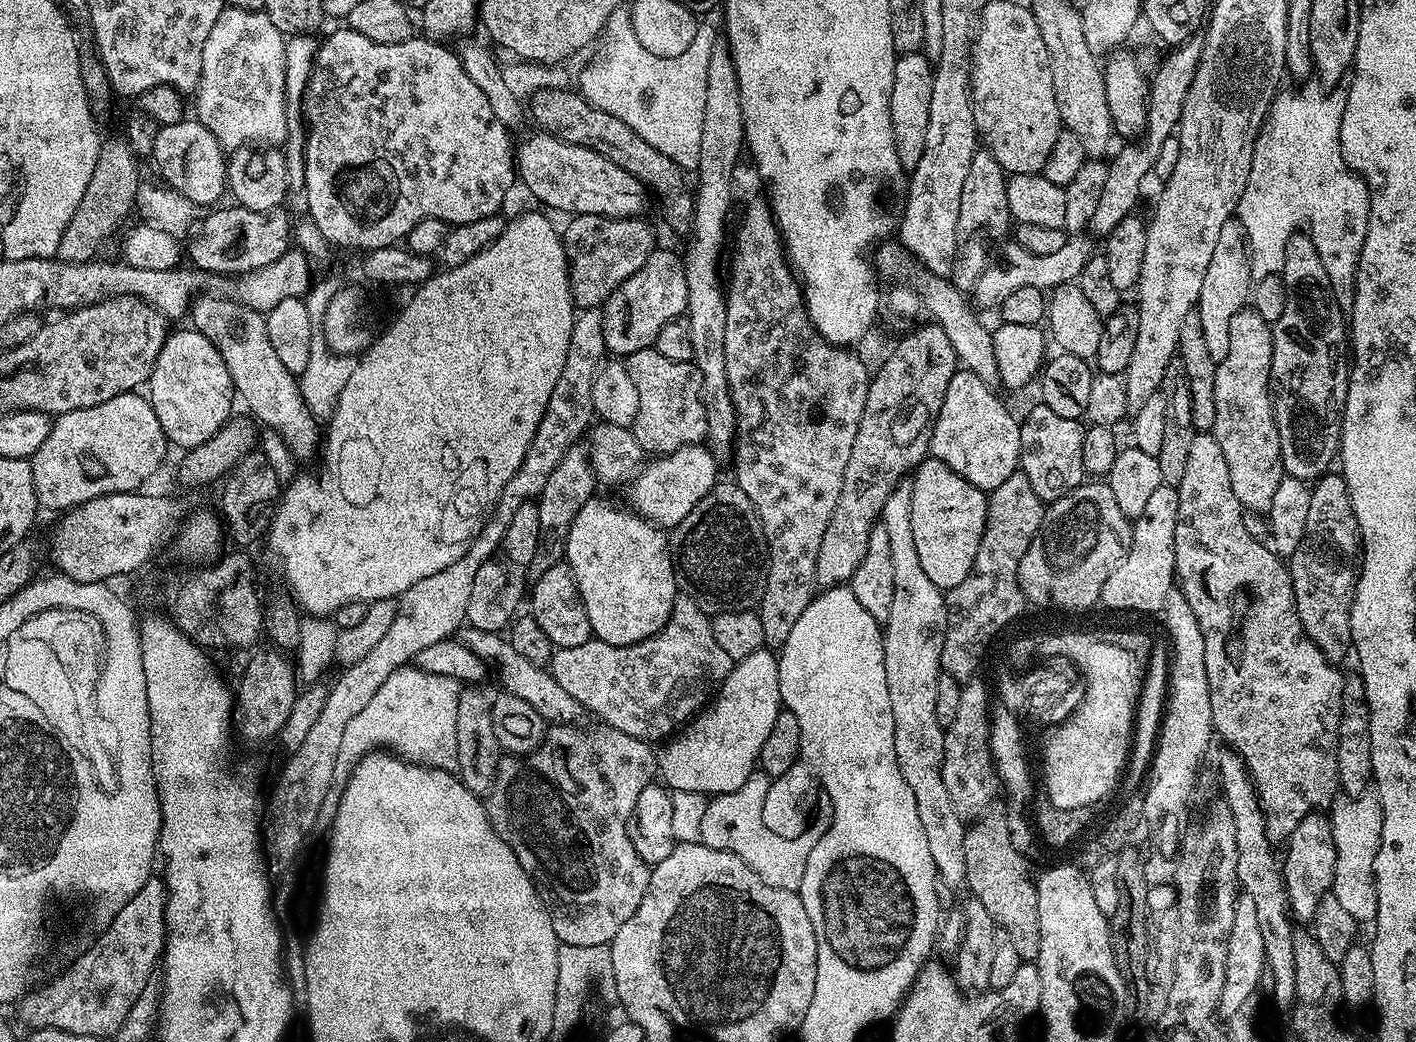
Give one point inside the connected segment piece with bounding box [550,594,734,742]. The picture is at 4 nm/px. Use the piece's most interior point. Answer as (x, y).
(650, 689)

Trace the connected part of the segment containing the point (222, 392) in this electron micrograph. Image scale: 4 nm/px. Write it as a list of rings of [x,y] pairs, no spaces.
[[[188,326],[181,332],[173,331],[166,338],[152,367],[146,396],[152,402],[154,414],[158,414],[158,422],[162,422],[169,445],[176,447],[177,444],[180,450],[202,446],[202,442],[214,438],[234,412],[232,379],[230,370],[226,370],[226,362],[222,362],[222,354],[218,354],[201,332]]]

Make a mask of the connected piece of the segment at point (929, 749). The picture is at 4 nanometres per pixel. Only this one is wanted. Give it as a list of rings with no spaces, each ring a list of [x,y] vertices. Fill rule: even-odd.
[[[905,478],[898,482],[898,486],[894,486],[890,498],[886,498],[886,506],[882,506],[878,517],[879,523],[886,526],[886,534],[890,537],[890,555],[894,562],[896,579],[894,606],[883,629],[886,687],[890,689],[890,706],[894,710],[894,750],[898,766],[902,770],[902,778],[906,778],[906,786],[910,786],[910,791],[914,793],[914,802],[918,802],[918,819],[922,822],[922,831],[926,833],[926,842],[930,842],[930,858],[934,858],[939,883],[956,892],[966,884],[966,824],[961,820],[958,810],[954,810],[954,802],[950,802],[950,793],[946,791],[946,782],[942,782],[940,767],[944,757],[945,728],[938,722],[938,714],[934,711],[934,697],[938,695],[938,678],[942,671],[940,659],[948,625],[948,611],[944,608],[942,589],[934,586],[930,578],[926,578],[926,573],[922,570],[922,561],[918,559],[918,550],[914,550],[914,522],[910,522],[911,513],[912,481]]]

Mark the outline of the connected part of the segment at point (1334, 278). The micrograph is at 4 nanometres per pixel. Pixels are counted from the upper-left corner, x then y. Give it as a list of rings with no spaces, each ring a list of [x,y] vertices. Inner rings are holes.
[[[1308,82],[1297,88],[1300,88],[1297,92],[1281,91],[1268,109],[1264,127],[1256,137],[1250,178],[1236,206],[1236,216],[1244,225],[1251,251],[1255,255],[1257,252],[1264,260],[1278,252],[1276,216],[1308,216],[1307,235],[1311,236],[1318,250],[1318,258],[1322,258],[1322,266],[1326,266],[1326,274],[1330,274],[1330,286],[1334,290],[1336,301],[1341,308],[1348,310],[1356,297],[1356,271],[1362,246],[1366,242],[1370,210],[1368,183],[1356,175],[1342,158],[1340,119],[1344,113],[1345,93],[1340,90],[1327,92],[1316,82]]]

